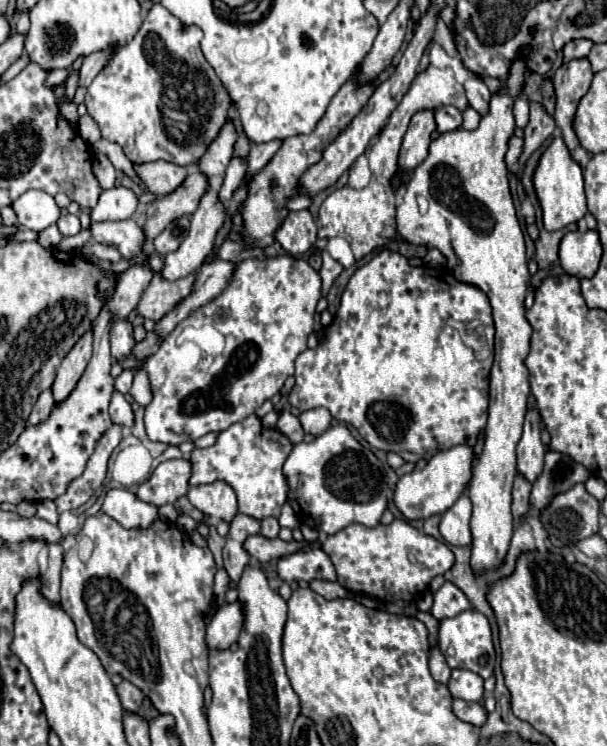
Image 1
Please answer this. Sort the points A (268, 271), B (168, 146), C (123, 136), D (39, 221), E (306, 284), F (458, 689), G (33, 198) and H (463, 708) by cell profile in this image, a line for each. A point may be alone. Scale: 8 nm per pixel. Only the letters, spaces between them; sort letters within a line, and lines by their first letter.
A E
B C
D G
F
H

